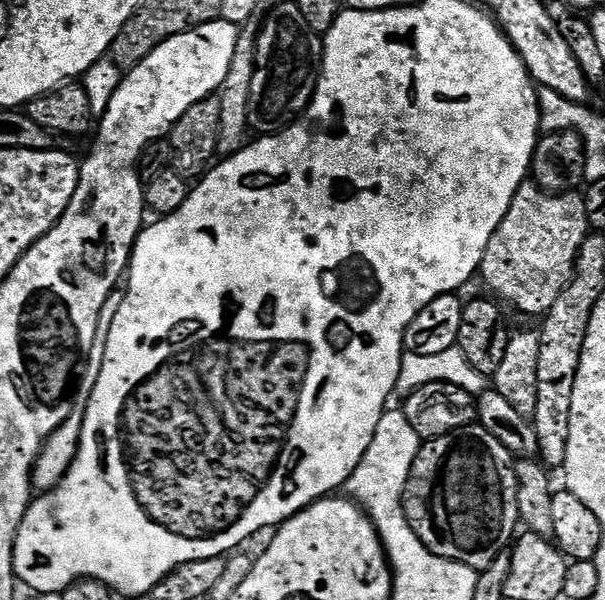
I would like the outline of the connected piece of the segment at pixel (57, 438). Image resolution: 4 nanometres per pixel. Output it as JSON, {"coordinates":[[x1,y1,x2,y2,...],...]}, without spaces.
{"coordinates":[[116,288,113,292,109,292,109,300,105,300,105,305,101,307,101,317,97,320,97,337,93,340,93,348,84,360,83,368,79,371,75,384,75,397,71,415,63,421,61,428,57,428,57,432,53,432,45,440,43,450,37,456,35,466,31,470,31,479,40,491,46,492,53,489,67,475,67,469,71,467,77,456,77,448,81,440,81,428,83,427,83,414,87,410,89,396,97,384,97,376,101,376,101,364,105,364,105,344,109,340,109,328,113,328,113,319,117,317,117,312,121,309,122,299,123,290]]}

